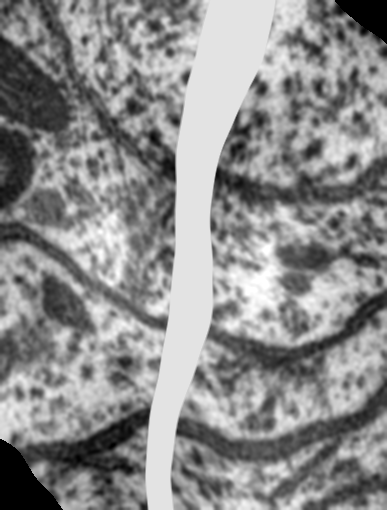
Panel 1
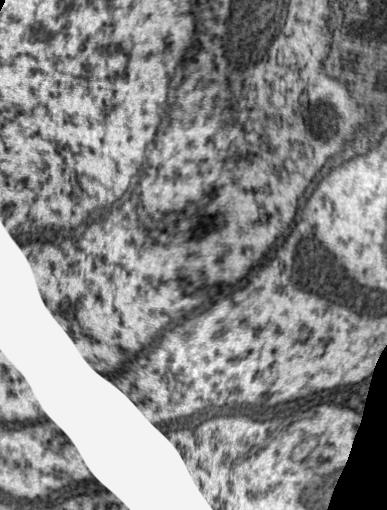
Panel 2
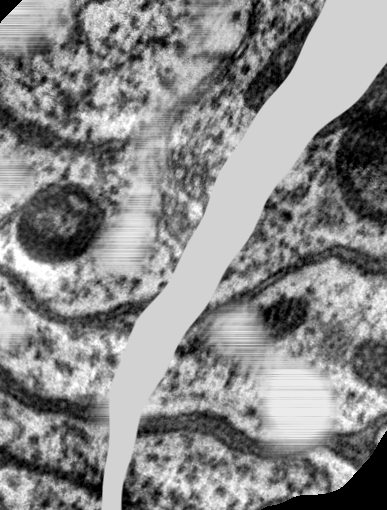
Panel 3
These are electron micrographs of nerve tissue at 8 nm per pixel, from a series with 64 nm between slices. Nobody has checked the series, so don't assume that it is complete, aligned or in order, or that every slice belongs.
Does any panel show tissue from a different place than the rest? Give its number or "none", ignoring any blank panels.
none

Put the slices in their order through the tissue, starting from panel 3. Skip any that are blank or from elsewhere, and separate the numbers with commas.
3, 1, 2

